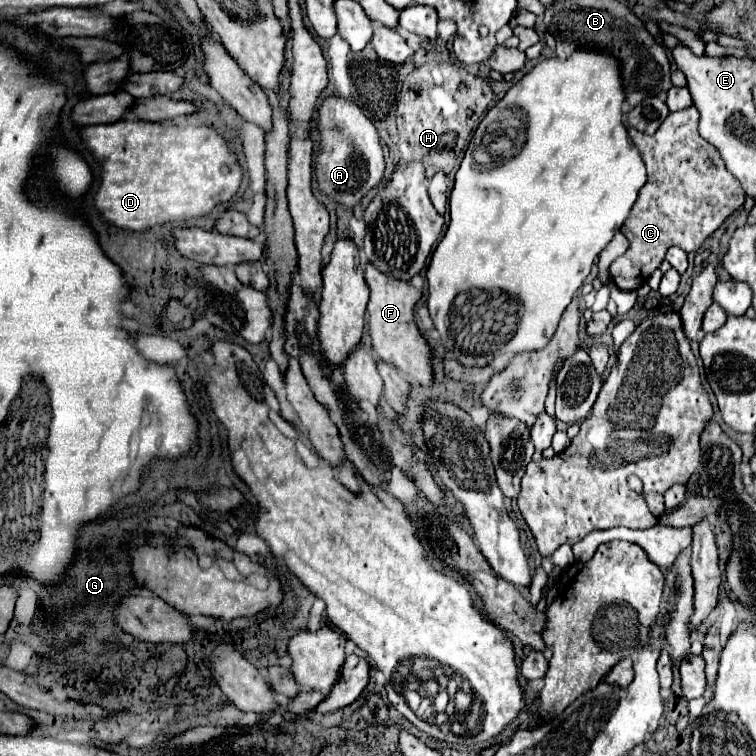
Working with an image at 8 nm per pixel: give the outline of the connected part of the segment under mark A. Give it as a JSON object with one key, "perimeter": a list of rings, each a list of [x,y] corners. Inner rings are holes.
{"perimeter":[[[331,94],[323,98],[319,114],[313,120],[313,128],[315,130],[311,134],[311,140],[317,146],[313,172],[319,192],[337,204],[355,206],[371,188],[383,180],[383,150],[373,122],[363,114],[353,98]]]}

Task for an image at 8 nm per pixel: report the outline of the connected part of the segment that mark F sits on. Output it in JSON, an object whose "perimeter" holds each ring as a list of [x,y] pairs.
{"perimeter":[[[371,262],[365,266],[365,282],[371,290],[371,300],[367,304],[367,336],[371,338],[373,352],[381,358],[393,364],[401,374],[407,378],[429,386],[433,376],[431,376],[431,348],[419,334],[415,320],[413,320],[413,306],[421,298],[421,290],[413,288],[411,282],[395,280],[379,272]]]}

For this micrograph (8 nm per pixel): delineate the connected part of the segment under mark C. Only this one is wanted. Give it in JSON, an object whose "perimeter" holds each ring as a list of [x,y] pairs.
{"perimeter":[[[691,106],[671,112],[653,136],[637,128],[627,128],[629,138],[645,162],[647,182],[639,190],[637,202],[621,228],[629,240],[629,248],[609,268],[615,286],[621,290],[643,286],[671,246],[679,246],[687,254],[697,252],[701,242],[745,200],[739,180],[731,176],[717,148],[699,136],[697,120],[699,112]]]}

